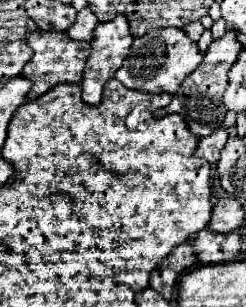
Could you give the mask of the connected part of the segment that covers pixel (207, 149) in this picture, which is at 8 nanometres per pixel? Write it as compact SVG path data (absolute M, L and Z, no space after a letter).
M217 129L217 133L211 133L209 137L203 137L199 141L199 147L197 147L195 155L207 159L211 165L217 163L219 157L221 157L221 149L227 143L227 137L229 137L229 133L225 129Z

